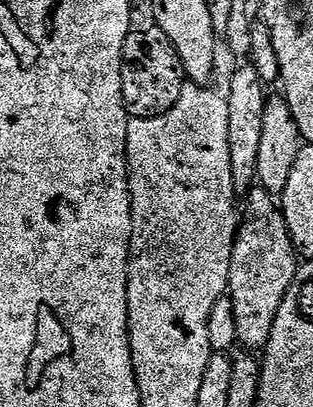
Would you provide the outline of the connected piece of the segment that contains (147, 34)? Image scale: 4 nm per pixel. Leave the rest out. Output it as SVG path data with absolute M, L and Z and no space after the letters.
M150 27L132 30L124 43L124 61L121 64L124 105L132 119L150 119L169 112L187 85L185 70L174 43L159 27Z

